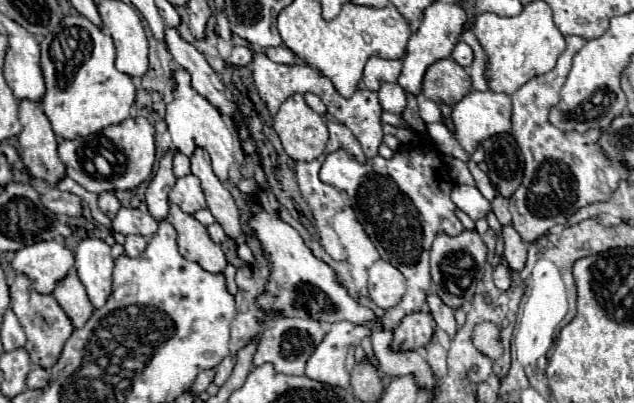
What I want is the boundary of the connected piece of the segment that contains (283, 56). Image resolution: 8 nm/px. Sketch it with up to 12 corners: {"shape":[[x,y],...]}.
{"shape":[[285,46],[267,48],[267,58],[279,64],[295,64],[297,58]]}

